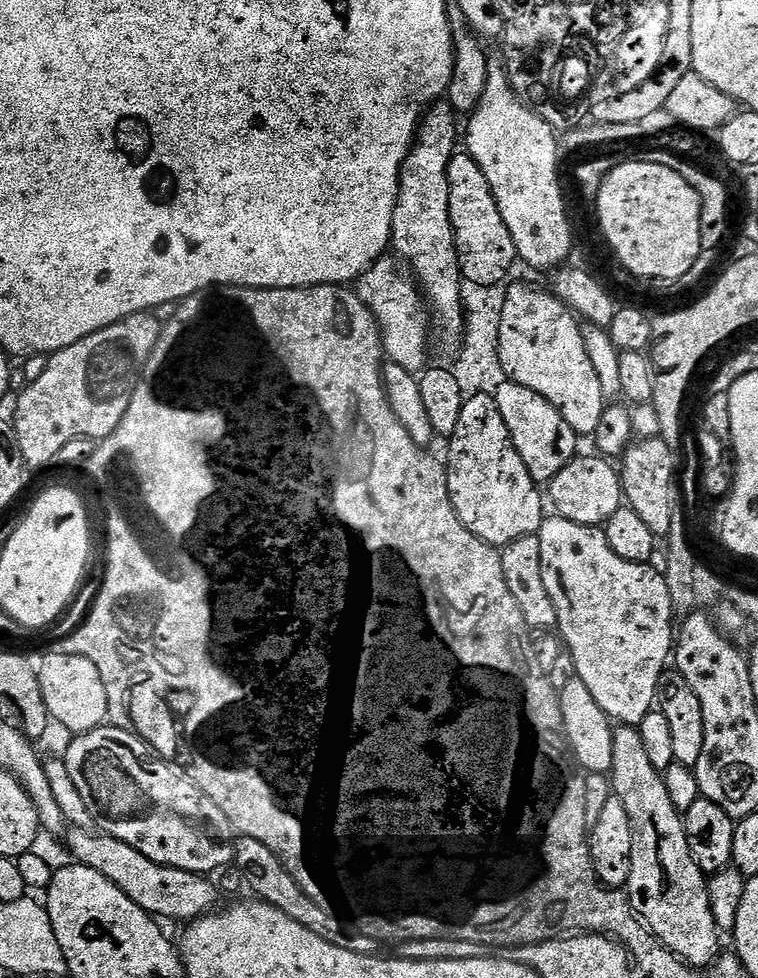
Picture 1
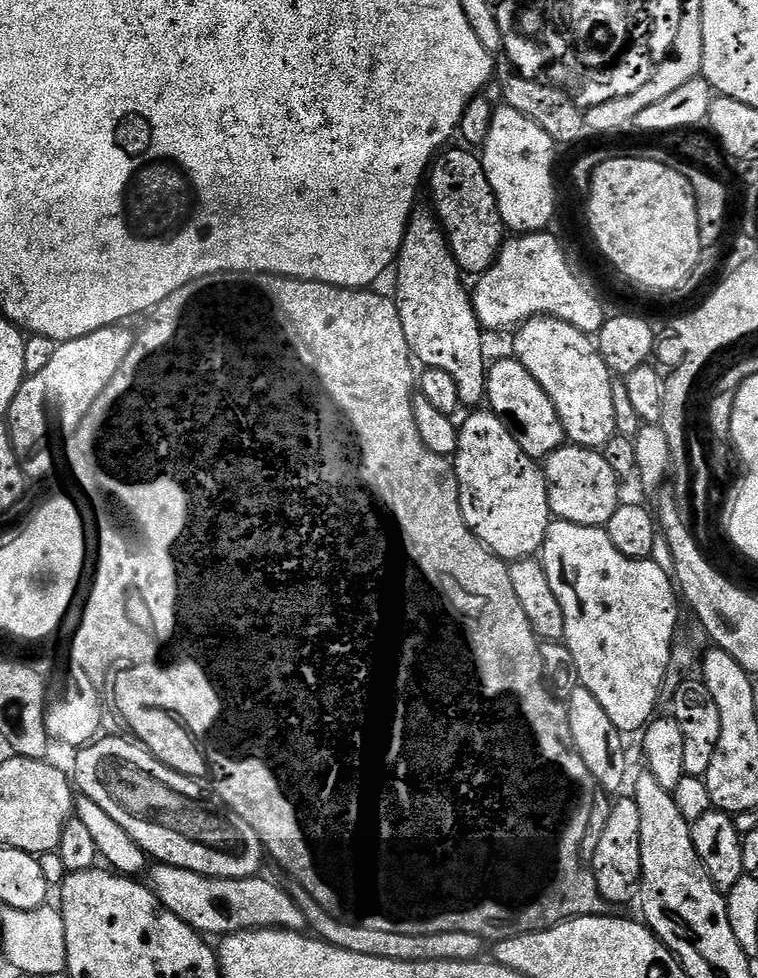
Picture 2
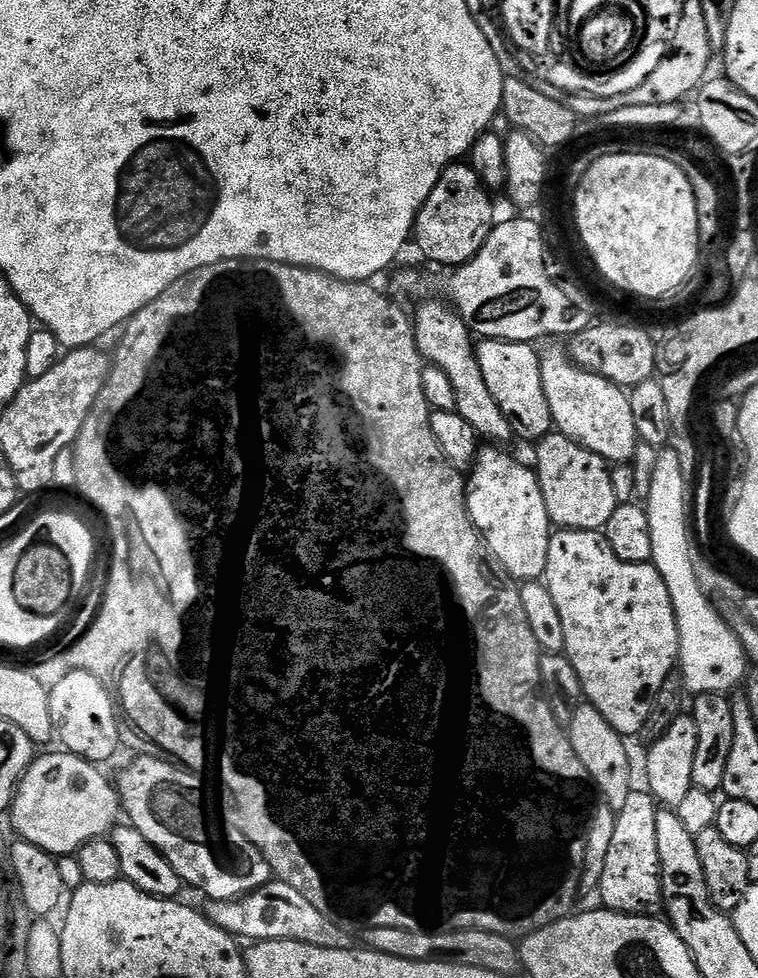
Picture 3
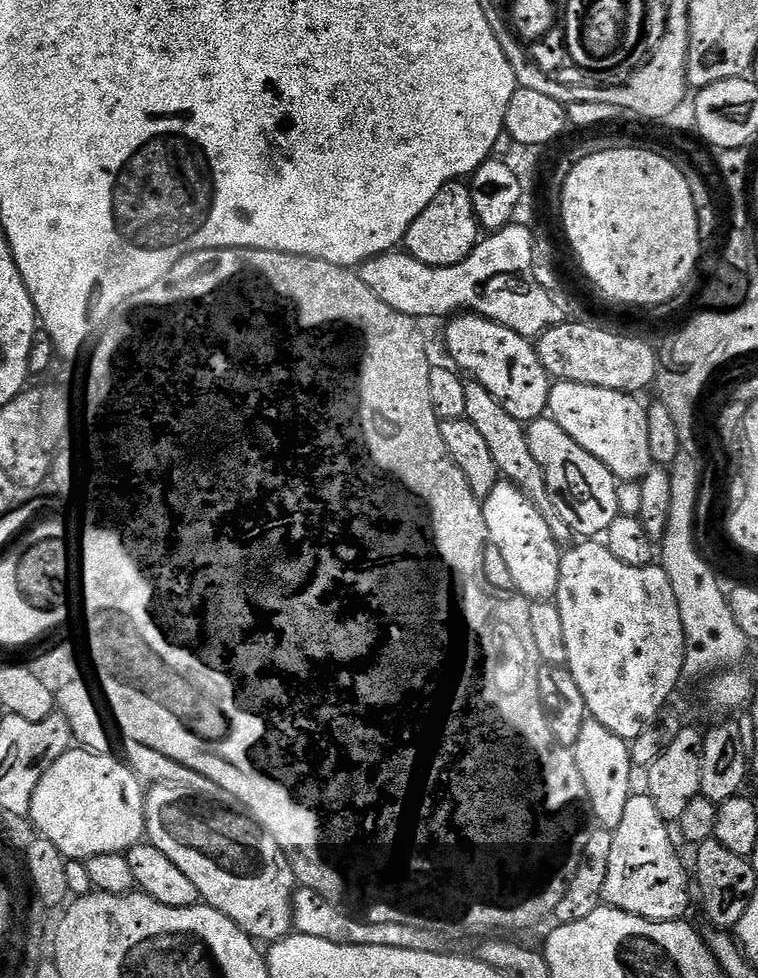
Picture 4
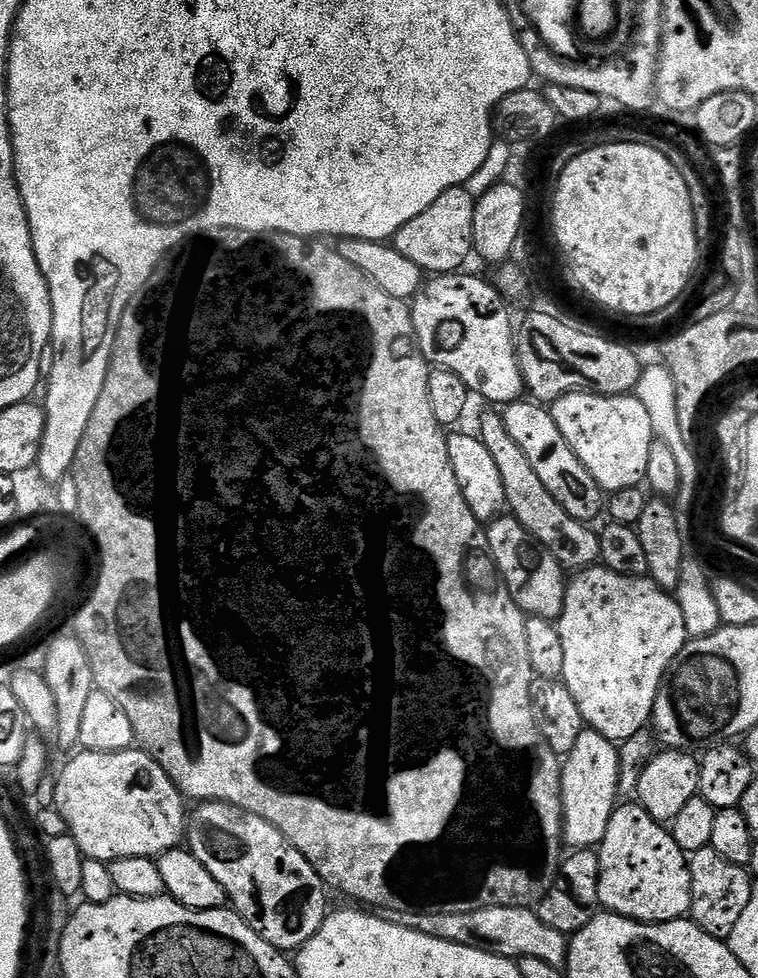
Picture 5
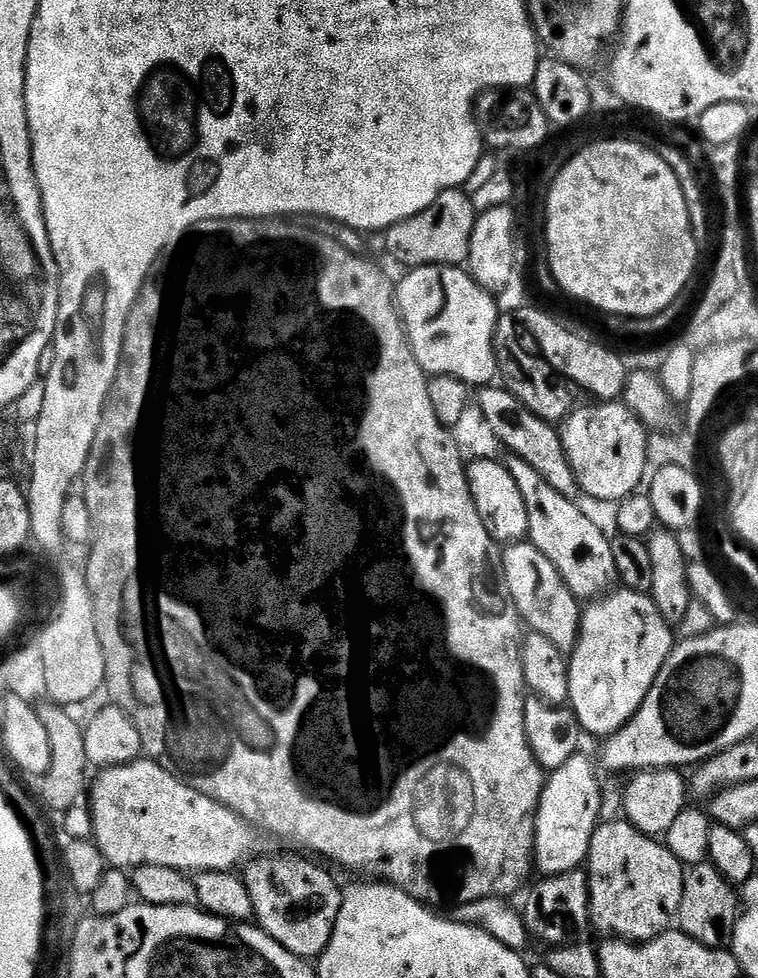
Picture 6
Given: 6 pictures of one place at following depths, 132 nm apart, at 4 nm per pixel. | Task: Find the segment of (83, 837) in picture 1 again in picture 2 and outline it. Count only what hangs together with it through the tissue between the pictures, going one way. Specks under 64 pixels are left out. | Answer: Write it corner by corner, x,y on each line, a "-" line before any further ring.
157,863
155,867
151,869
152,892
162,902
162,906
166,906
166,910
178,914
182,922
189,924
198,933
223,938
234,932
251,932
261,928
299,933
305,931
304,915
302,910
298,910
291,893
286,890
283,892
272,880
264,880
263,875
241,880
219,880
169,864

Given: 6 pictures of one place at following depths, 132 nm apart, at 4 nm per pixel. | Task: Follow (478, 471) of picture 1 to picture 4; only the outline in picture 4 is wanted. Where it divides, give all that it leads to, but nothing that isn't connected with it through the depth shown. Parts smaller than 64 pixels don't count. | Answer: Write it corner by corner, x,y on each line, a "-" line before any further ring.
498,482
490,490
488,496
482,500
482,519
487,539
496,547
508,576
512,579
511,587
519,592
525,600
535,602
538,600
551,601
558,590
558,574
560,573
560,557
562,548
556,545
552,538
552,530
544,521
539,510
519,492
517,485
512,482

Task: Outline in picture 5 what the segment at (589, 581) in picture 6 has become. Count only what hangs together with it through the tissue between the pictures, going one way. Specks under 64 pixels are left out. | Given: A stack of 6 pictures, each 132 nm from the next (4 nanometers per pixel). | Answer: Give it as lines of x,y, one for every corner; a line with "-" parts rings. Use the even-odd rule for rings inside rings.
488,410
482,418
482,430
479,436
481,442
490,450
494,457
494,463
502,474
502,482
506,485
506,498
508,499
507,511
516,517
517,522
537,540
542,547
550,550
561,568
571,570
573,573
584,571
586,568
597,567
600,559
600,537
597,529
589,526
585,521
575,520
542,486
542,478
534,474
534,466
530,466
530,458
522,454
518,442
510,438
506,430
506,422
503,415
496,410
-
572,568
572,569
571,569

